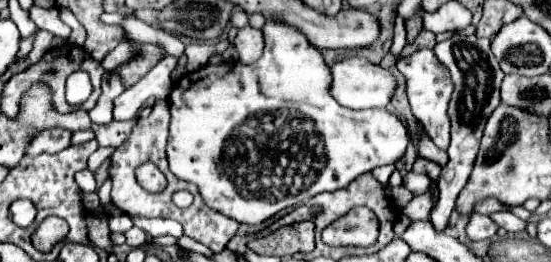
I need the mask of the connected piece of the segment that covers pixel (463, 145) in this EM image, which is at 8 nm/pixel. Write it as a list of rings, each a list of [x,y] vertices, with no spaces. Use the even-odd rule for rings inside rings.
[[[475,35],[467,37],[449,37],[441,43],[435,45],[435,53],[439,61],[449,69],[455,91],[453,99],[449,103],[449,117],[451,117],[451,145],[449,145],[449,163],[443,167],[441,177],[439,177],[439,203],[431,211],[431,223],[437,231],[443,231],[449,225],[449,215],[455,207],[455,199],[465,187],[477,151],[479,151],[479,141],[483,135],[483,127],[487,117],[493,113],[493,109],[499,105],[499,87],[503,81],[503,71],[499,69],[499,63],[495,61],[489,39],[479,39]]]

